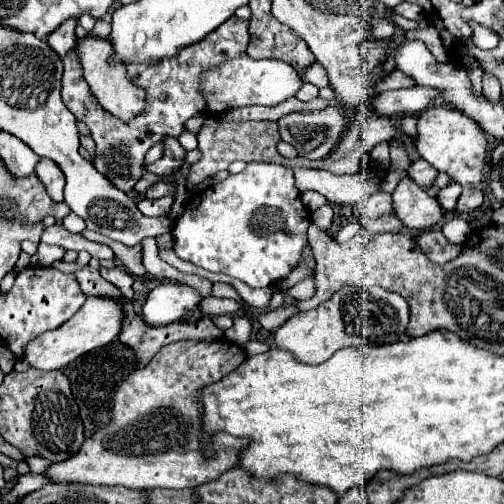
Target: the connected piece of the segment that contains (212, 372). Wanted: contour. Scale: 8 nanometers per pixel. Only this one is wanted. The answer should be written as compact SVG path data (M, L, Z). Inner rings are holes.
M177 341L165 345L143 369L131 373L115 391L113 397L113 421L105 429L99 429L91 439L87 439L81 451L69 461L53 463L45 469L45 477L49 483L69 485L69 483L85 483L85 485L123 485L131 489L191 489L205 481L219 477L223 471L231 469L237 463L239 451L247 445L245 439L217 433L213 437L213 449L219 451L211 459L201 455L201 409L197 405L197 391L217 379L223 379L231 371L235 371L245 359L245 353L233 341Z

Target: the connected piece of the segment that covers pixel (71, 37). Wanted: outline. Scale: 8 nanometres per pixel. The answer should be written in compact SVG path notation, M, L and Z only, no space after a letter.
M65 21L65 25L59 25L49 37L47 37L47 43L63 57L67 51L71 51L75 47L75 27L77 27L77 21Z

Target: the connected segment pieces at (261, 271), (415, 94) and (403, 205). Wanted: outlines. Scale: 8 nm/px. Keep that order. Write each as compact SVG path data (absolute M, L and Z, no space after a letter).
M247 163L245 171L211 185L195 197L189 197L185 213L177 219L173 229L173 251L185 261L213 273L231 275L249 287L269 287L277 283L277 279L287 277L299 263L301 251L307 245L307 227L309 211L301 203L293 169L275 163Z
M411 87L401 91L387 91L379 93L373 99L373 111L385 115L385 117L401 117L401 115L417 115L421 113L425 105L429 105L441 92L429 87Z
M403 177L393 191L393 211L413 231L425 231L443 219L437 199L429 197L409 177Z

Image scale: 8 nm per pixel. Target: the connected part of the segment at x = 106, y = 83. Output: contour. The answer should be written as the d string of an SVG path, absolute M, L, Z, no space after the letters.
M79 39L75 49L81 55L85 81L89 83L91 93L97 97L97 101L101 103L101 107L107 113L113 113L113 117L117 117L119 121L131 121L133 117L137 117L137 113L141 113L141 109L145 109L145 89L141 89L139 85L133 85L133 81L129 81L125 67L121 67L121 65L111 67L107 63L109 55L113 53L107 39Z

